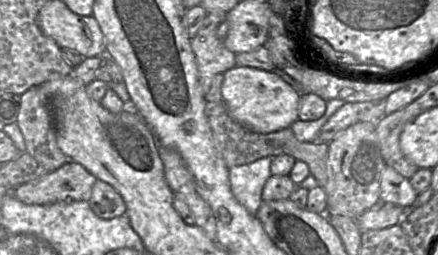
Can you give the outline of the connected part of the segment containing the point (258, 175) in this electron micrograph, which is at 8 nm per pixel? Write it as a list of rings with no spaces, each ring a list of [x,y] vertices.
[[[263,157],[252,163],[229,168],[231,190],[237,201],[255,215],[262,203],[263,187],[271,176],[273,157]]]

